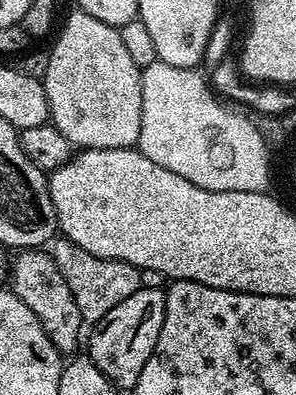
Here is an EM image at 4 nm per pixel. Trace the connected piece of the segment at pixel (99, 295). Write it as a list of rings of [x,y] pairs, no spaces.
[[[63,238],[51,241],[50,251],[54,258],[54,266],[66,278],[66,286],[70,286],[70,294],[74,294],[74,302],[78,302],[78,310],[85,322],[95,322],[106,318],[118,302],[130,298],[142,286],[141,269],[130,266],[126,262],[98,258],[94,254],[86,254],[82,246],[74,246],[74,242]]]

